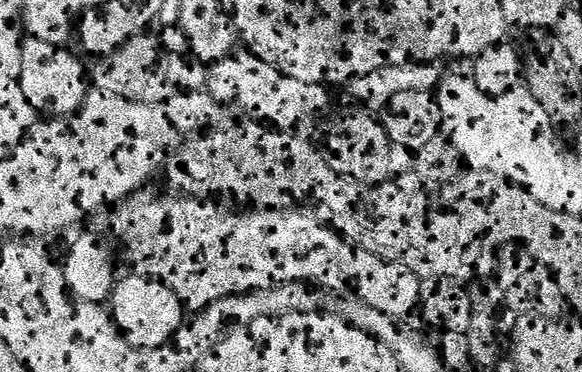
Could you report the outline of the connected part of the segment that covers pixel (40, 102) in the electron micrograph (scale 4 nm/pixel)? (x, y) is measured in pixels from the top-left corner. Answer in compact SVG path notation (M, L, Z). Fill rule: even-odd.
M34 38L21 43L21 90L29 98L29 106L47 118L75 115L89 91L88 73L83 73L82 64L63 48Z

